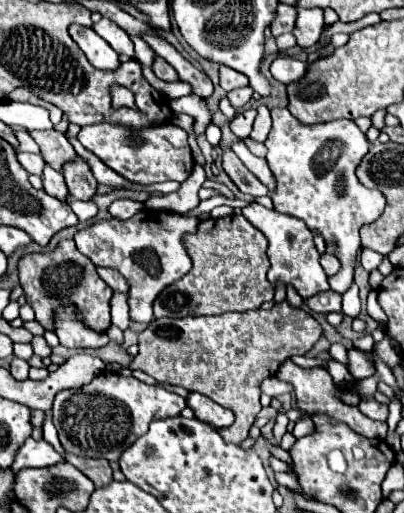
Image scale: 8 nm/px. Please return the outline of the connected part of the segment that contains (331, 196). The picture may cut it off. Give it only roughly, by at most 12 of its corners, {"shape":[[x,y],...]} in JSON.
{"shape":[[271,110],[277,212],[335,244],[343,294],[359,228],[385,196],[355,170],[369,152],[353,120],[301,124]]}

